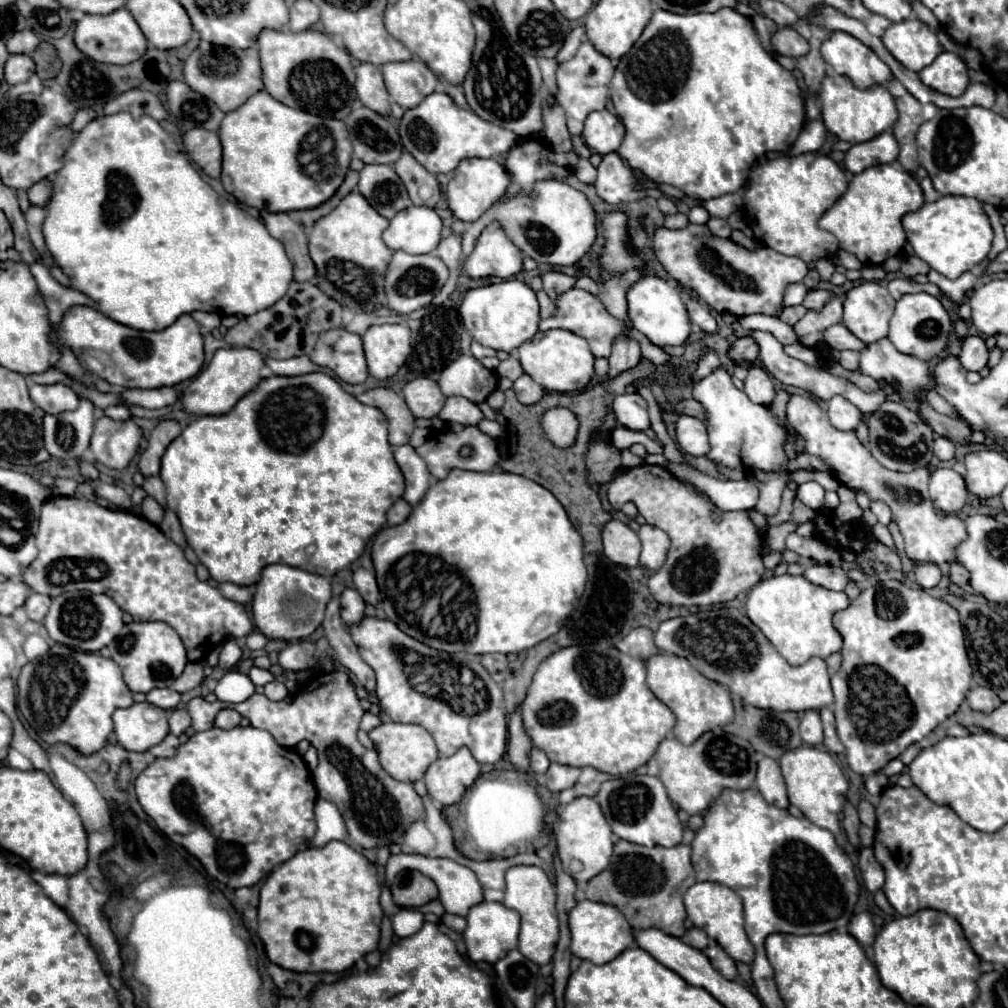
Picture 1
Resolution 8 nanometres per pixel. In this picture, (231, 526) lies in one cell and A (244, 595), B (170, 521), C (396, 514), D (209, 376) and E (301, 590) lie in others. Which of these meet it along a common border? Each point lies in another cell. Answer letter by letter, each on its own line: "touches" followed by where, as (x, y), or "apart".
A: touches (234, 583)
B: touches (180, 525)
C: touches (390, 507)
D: touches (234, 405)
E: touches (292, 566)

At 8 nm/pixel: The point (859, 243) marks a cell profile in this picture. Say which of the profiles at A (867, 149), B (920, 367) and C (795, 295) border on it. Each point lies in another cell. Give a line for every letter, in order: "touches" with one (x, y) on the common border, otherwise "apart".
A: touches (873, 166)
B: apart
C: apart

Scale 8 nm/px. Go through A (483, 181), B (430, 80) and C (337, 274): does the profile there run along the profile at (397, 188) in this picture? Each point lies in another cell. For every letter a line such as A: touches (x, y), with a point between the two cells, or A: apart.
A: apart
B: apart
C: touches (370, 205)

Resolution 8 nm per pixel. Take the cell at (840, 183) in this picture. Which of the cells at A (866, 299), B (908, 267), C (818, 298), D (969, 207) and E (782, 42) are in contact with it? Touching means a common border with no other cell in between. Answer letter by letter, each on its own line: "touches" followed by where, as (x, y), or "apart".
A: apart
B: apart
C: apart
D: apart
E: apart

